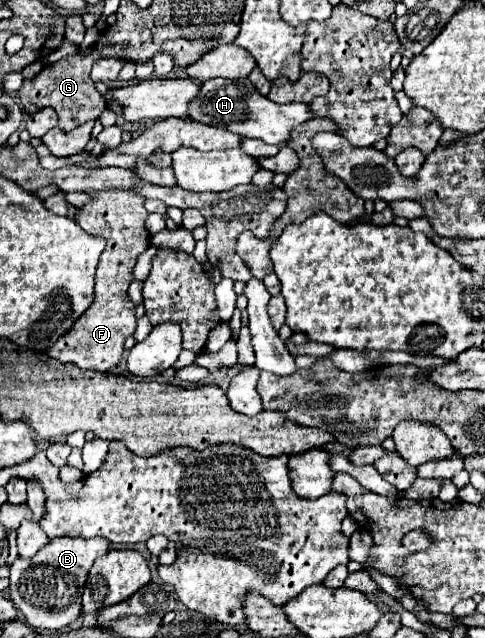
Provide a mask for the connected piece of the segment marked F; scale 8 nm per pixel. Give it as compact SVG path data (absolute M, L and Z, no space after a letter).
M103 190L89 192L89 196L91 202L77 210L75 220L91 236L101 236L107 240L95 276L95 300L85 310L85 316L81 316L81 320L77 320L77 324L61 340L57 340L53 348L49 348L47 356L63 364L77 364L85 370L107 372L121 360L125 340L135 334L135 304L127 296L127 288L135 280L133 266L137 256L151 246L151 234L145 228L149 212L145 210L145 198L133 190Z

